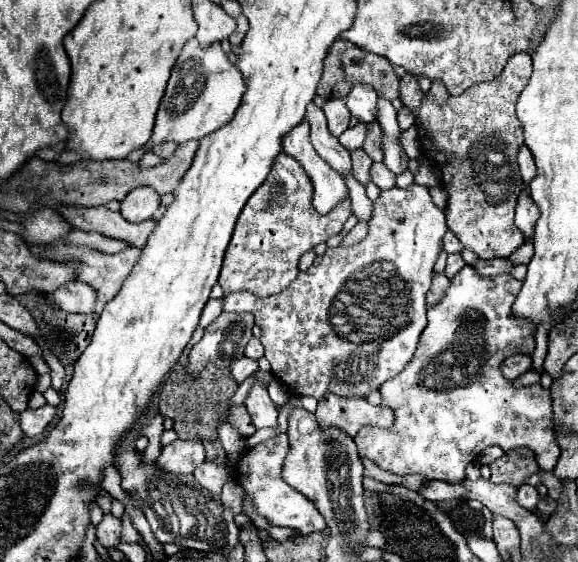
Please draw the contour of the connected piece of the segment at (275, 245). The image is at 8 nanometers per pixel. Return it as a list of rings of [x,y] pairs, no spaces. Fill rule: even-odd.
[[[281,152],[275,158],[265,184],[247,200],[235,224],[219,276],[219,284],[225,294],[249,290],[255,296],[271,296],[281,292],[299,274],[297,264],[301,254],[341,232],[343,224],[351,216],[349,198],[329,214],[319,214],[313,210],[311,196],[311,178],[303,172],[303,166],[295,158]]]

